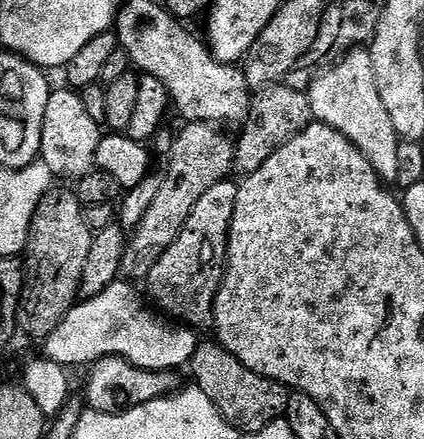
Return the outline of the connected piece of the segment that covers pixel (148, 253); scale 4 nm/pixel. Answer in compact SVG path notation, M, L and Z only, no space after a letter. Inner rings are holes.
M189 121L186 124L173 143L173 156L169 159L169 169L164 172L163 187L128 240L121 269L130 280L144 280L148 276L159 257L175 245L183 225L187 225L187 217L191 217L191 209L199 205L203 193L207 193L211 185L226 182L230 178L229 171L234 170L237 145L234 136L225 132L228 130L210 121Z

